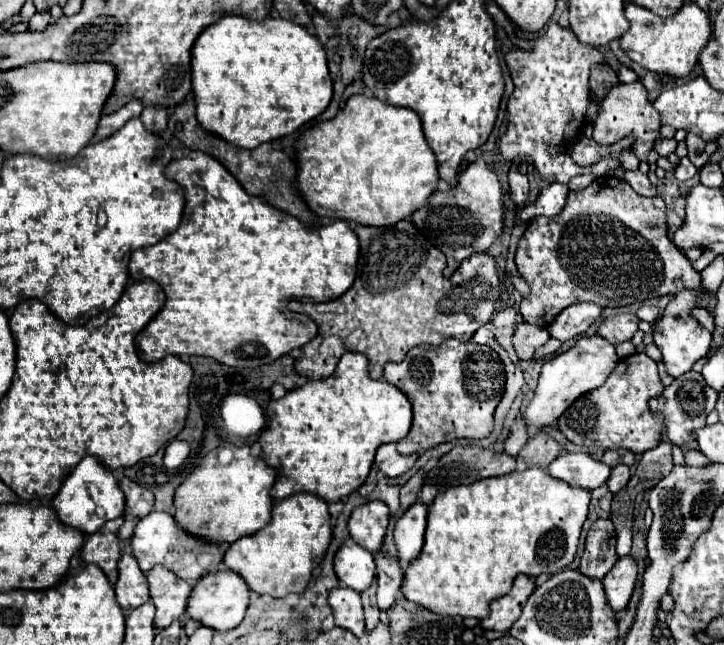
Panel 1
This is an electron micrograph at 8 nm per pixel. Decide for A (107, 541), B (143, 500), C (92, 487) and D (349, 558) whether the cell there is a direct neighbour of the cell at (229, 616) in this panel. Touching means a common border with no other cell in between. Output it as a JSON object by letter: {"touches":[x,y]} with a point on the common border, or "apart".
{"A":"apart","B":"apart","C":"apart","D":"apart"}

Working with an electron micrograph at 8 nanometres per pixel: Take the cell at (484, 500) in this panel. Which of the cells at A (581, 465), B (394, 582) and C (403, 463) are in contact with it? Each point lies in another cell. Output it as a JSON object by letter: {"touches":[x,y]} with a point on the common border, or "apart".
{"A":{"touches":[566,482]},"B":{"touches":[402,580]},"C":"apart"}

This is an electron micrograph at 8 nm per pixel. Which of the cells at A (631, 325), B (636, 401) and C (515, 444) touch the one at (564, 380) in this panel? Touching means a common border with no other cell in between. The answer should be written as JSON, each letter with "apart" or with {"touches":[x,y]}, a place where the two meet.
{"A":{"touches":[606,340]},"B":{"touches":[587,392]},"C":{"touches":[524,421]}}

